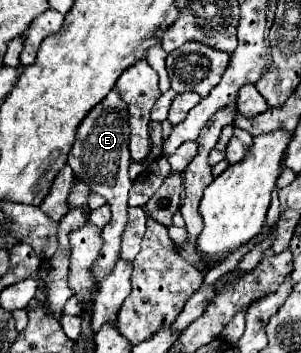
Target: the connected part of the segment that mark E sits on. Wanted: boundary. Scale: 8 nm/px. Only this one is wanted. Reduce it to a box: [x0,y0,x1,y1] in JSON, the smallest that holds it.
[68,91,132,283]

